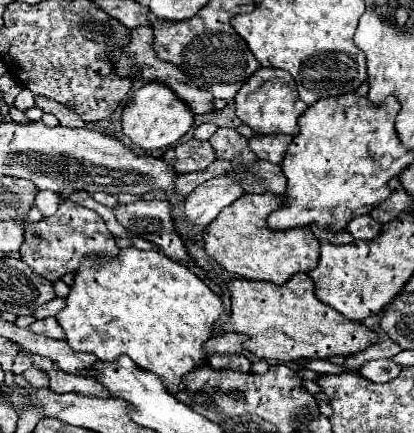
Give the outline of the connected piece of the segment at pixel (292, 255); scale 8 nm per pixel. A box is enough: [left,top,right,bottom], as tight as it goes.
[204,193,320,285]

